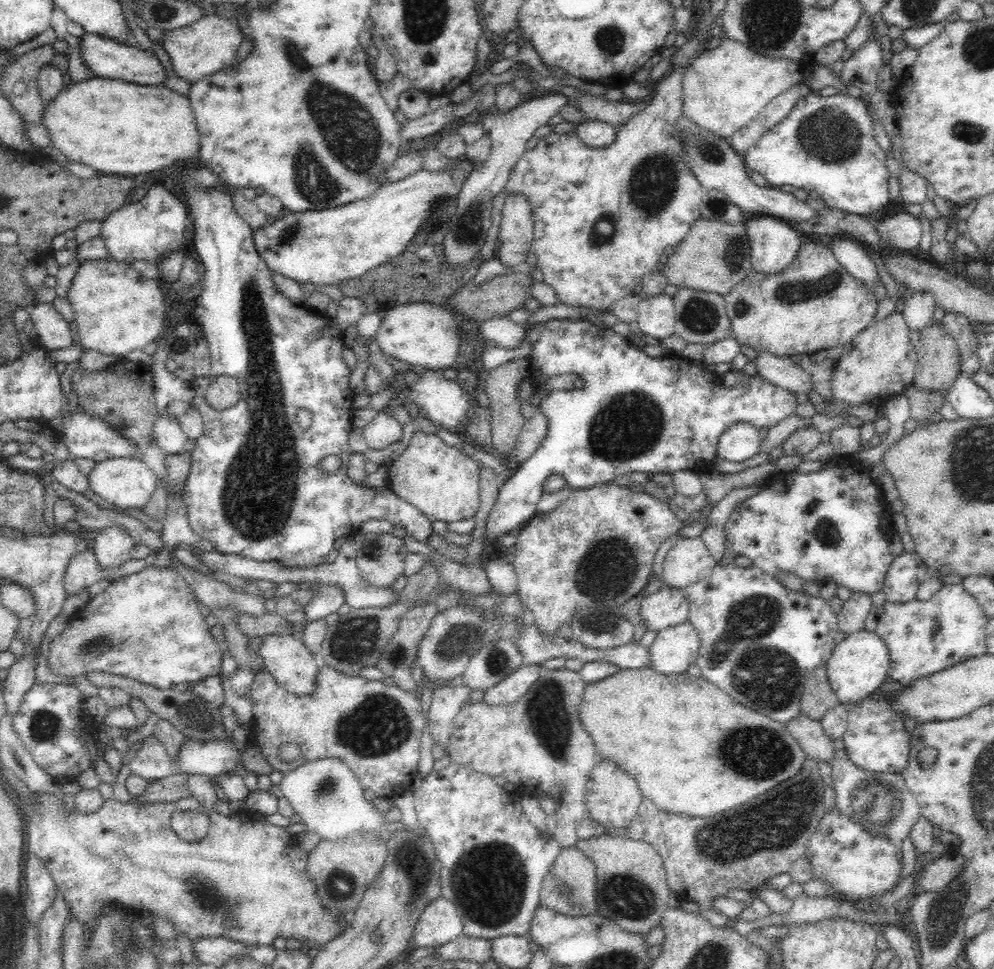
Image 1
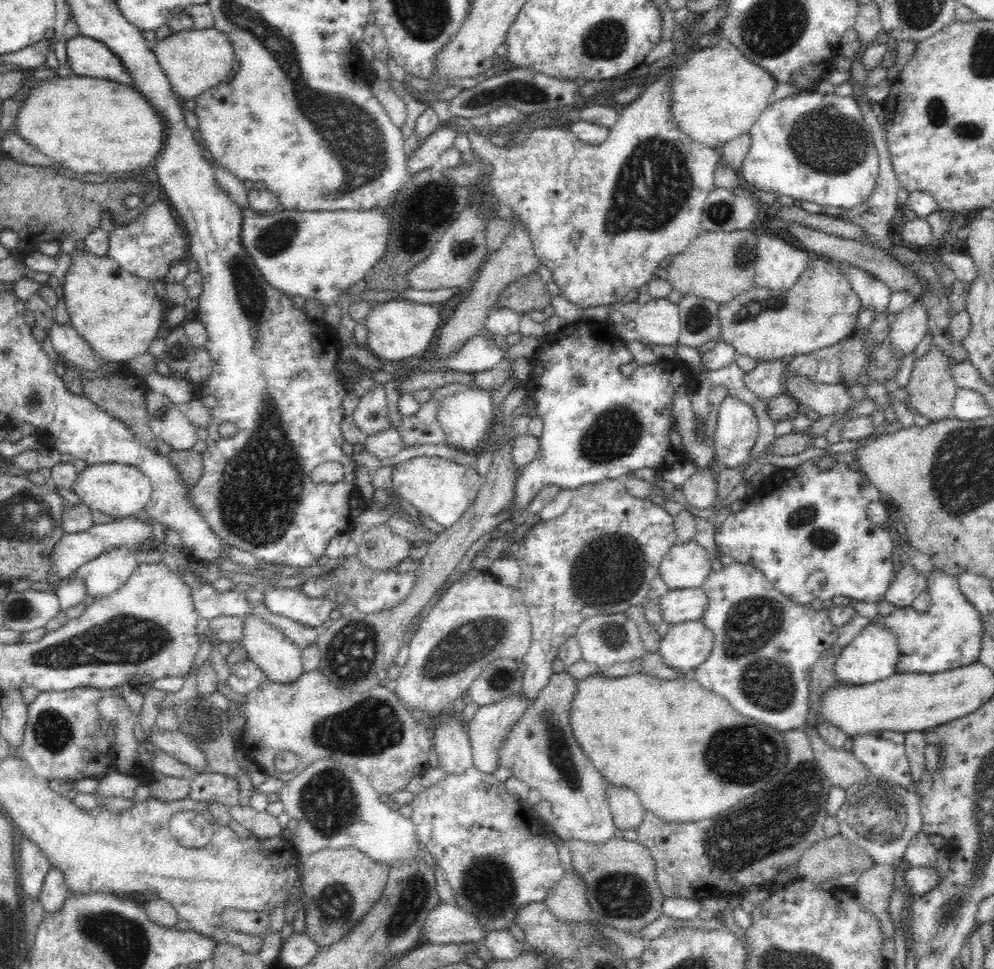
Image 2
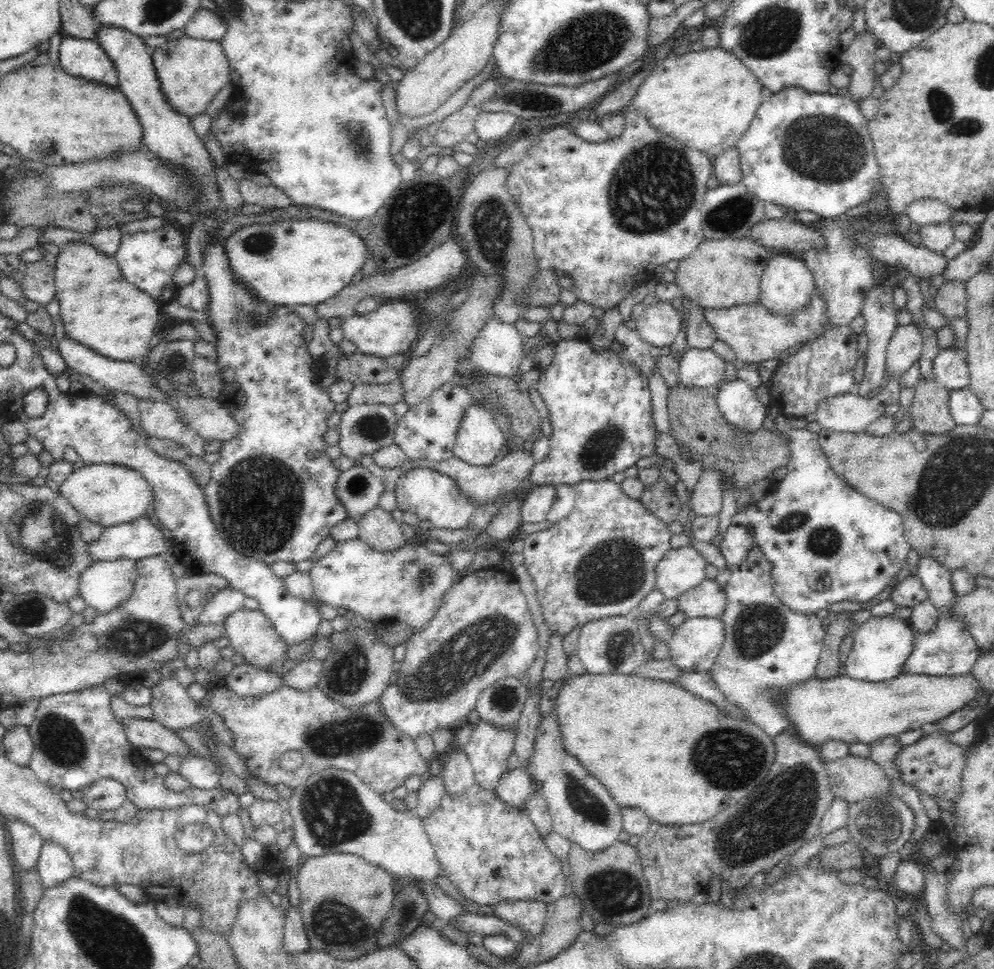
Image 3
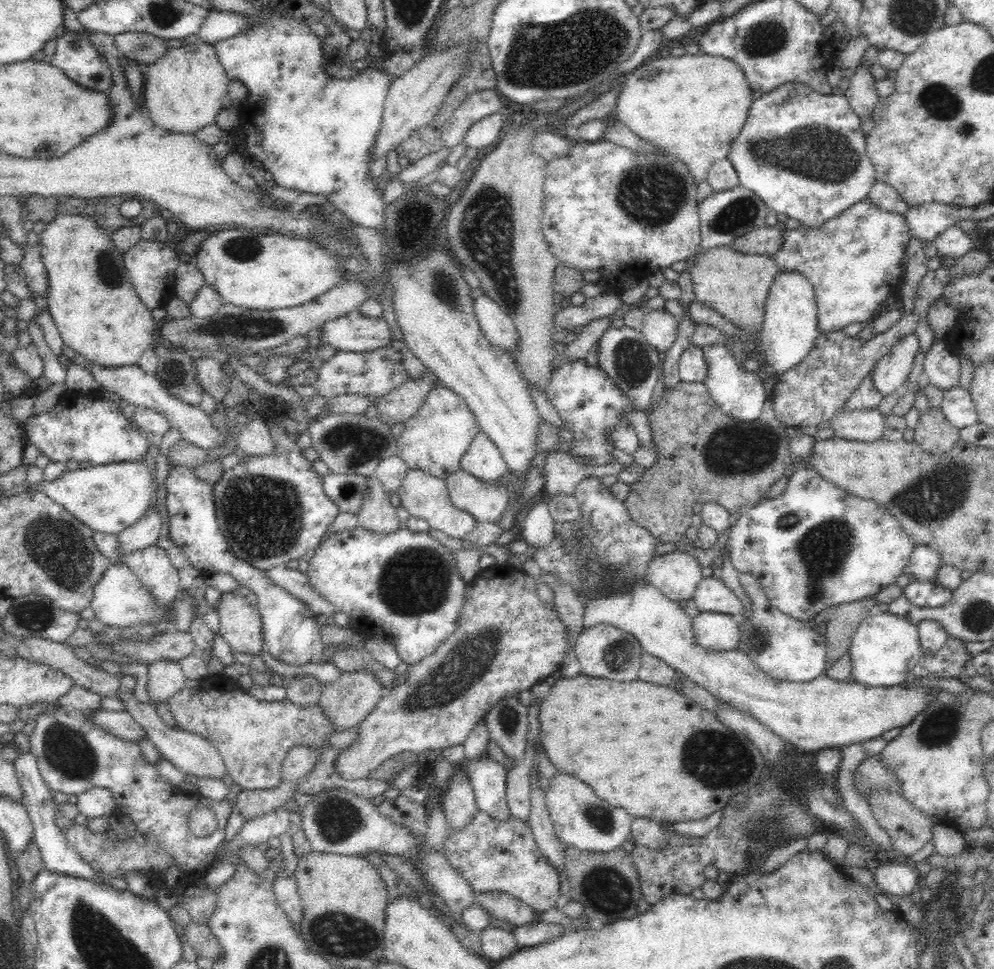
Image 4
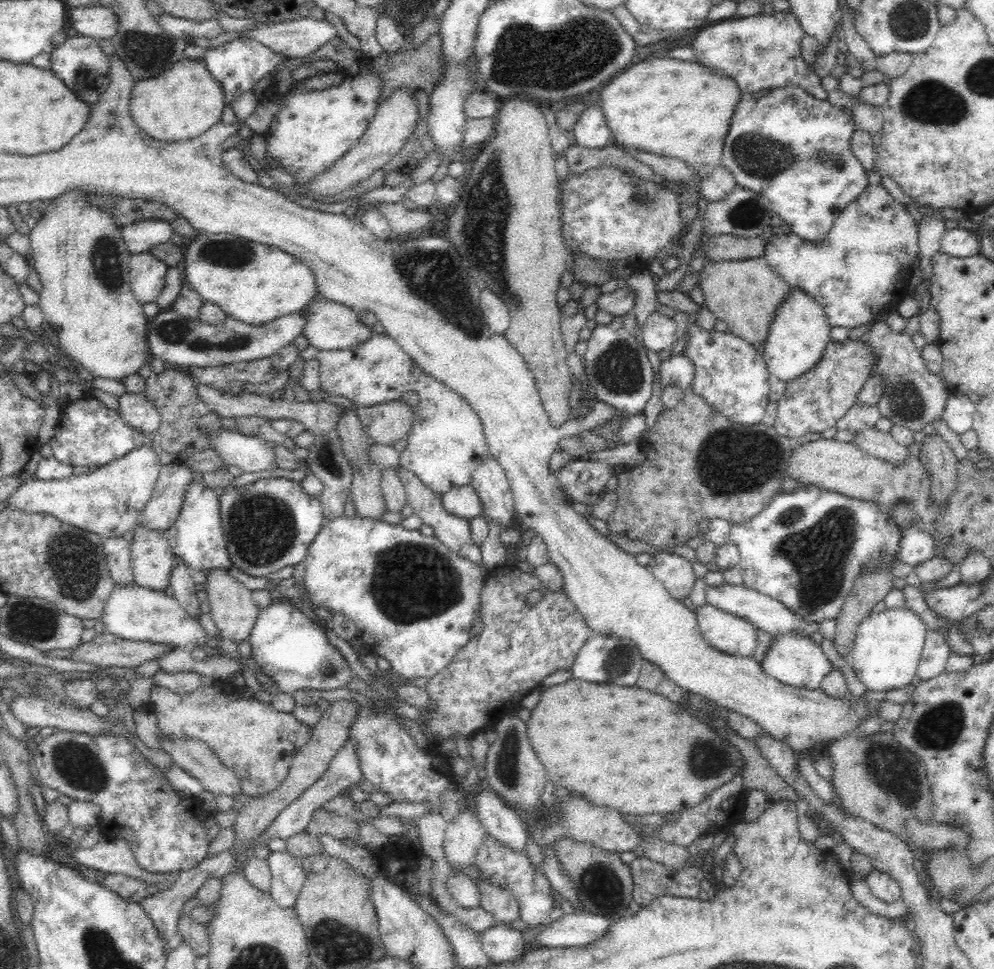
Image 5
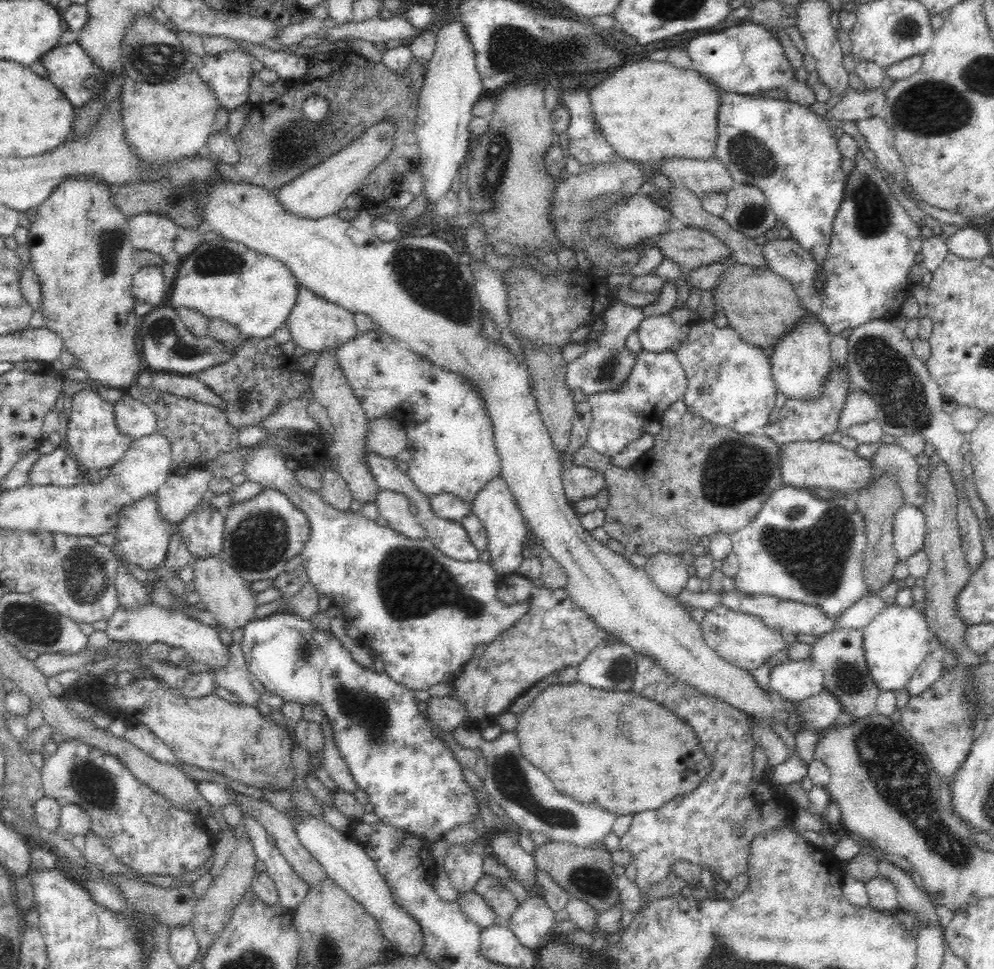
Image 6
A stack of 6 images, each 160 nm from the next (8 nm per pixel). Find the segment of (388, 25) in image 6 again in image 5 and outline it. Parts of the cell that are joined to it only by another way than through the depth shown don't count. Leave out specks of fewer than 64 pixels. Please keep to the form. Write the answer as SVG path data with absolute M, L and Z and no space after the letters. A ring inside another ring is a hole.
M271 18L265 25L244 34L248 41L262 43L277 55L299 59L330 42L338 35L338 31L334 24L326 22L326 19L300 18L277 22Z

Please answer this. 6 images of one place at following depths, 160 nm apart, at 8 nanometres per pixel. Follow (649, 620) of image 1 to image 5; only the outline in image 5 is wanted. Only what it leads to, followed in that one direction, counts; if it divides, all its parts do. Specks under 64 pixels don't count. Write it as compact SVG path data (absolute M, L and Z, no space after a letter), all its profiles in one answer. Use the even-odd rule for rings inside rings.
M723 582L716 587L707 586L705 590L706 602L708 604L745 618L748 622L751 622L758 629L767 632L772 637L802 630L807 624L799 614L796 614L793 610L784 606L779 600L774 600L772 597L766 596L757 590L746 588L746 586L742 584L733 585Z

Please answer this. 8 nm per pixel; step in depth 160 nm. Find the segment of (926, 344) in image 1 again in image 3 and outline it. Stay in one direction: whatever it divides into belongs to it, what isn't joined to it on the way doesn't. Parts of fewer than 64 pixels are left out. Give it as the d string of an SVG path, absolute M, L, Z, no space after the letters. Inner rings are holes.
M933 377L921 378L914 390L914 402L907 412L913 429L921 434L944 436L956 428L948 407L950 390L940 386Z

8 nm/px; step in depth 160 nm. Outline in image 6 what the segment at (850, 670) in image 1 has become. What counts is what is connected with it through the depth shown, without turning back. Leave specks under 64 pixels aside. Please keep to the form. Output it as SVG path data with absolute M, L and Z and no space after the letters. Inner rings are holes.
M896 603L881 610L866 628L863 645L870 676L880 691L904 689L920 663L930 654L930 629L918 605L902 607Z

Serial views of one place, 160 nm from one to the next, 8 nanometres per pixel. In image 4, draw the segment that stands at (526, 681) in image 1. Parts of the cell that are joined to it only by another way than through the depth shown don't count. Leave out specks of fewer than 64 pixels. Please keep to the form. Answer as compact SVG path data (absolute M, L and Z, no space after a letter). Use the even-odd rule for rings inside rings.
M485 753L478 760L469 760L464 771L472 785L479 810L496 821L509 821L512 816L507 801L505 766L490 759Z

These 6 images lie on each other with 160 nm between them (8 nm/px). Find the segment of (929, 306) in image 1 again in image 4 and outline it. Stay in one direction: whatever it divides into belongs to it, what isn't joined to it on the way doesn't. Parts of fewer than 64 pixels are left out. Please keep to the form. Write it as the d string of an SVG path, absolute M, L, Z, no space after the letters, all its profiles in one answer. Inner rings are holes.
M912 333L903 336L890 352L878 361L872 370L872 383L883 397L902 389L912 370L918 348L919 339Z

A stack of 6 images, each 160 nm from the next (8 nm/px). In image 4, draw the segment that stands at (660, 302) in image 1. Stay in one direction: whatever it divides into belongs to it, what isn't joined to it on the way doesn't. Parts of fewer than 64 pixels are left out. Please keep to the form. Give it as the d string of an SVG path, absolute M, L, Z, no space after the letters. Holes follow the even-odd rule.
M662 309L645 313L643 321L644 324L638 336L647 346L666 352L678 336L676 318Z

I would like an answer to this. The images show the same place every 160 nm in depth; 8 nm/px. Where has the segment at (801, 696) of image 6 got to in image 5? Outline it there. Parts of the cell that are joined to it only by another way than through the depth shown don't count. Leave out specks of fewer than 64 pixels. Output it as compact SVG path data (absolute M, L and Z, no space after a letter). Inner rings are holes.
M798 631L776 635L761 667L766 675L787 686L802 688L803 690L819 689L824 677L833 669L832 664L820 649L820 645L812 642L808 636L801 636Z

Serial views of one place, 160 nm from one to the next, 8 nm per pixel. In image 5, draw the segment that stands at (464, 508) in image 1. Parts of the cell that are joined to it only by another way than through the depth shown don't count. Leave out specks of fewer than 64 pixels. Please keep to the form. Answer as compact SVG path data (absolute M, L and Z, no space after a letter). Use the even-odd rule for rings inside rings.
M400 466L395 468L395 472L405 487L407 504L412 506L413 514L420 517L422 523L433 528L433 536L438 538L442 545L446 546L449 550L452 550L455 554L458 554L461 558L466 558L474 564L482 565L481 550L479 545L475 544L472 538L469 519L457 517L444 510L444 507L442 507L441 495L431 492L412 472L405 470Z

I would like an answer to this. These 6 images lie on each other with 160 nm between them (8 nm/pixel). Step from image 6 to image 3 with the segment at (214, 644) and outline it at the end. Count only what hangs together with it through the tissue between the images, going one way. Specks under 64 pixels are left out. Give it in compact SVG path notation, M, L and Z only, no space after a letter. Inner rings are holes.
M134 560L96 561L80 575L81 597L99 614L108 614L132 594L137 576Z

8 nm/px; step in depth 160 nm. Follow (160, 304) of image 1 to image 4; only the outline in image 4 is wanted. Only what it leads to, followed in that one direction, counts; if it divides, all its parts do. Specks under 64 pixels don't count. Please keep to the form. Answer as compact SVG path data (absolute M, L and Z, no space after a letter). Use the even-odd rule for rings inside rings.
M60 214L38 234L37 246L49 286L45 310L51 315L63 344L76 350L78 355L93 365L108 368L136 365L144 351L157 343L156 321L127 278L123 253L115 247L111 234L102 230L90 217Z

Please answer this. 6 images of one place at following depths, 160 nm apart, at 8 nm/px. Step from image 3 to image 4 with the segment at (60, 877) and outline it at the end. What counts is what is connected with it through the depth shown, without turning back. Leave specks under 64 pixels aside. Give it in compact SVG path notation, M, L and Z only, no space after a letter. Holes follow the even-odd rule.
M19 750L19 755L13 762L15 773L18 775L20 787L22 787L22 804L26 807L27 813L32 821L33 838L39 846L43 866L50 872L67 874L76 878L85 878L88 880L96 880L104 882L107 877L98 874L84 859L74 850L74 847L69 844L68 839L54 822L56 816L56 804L52 798L53 792L44 782L39 766L37 765L36 757L32 752L23 752Z

